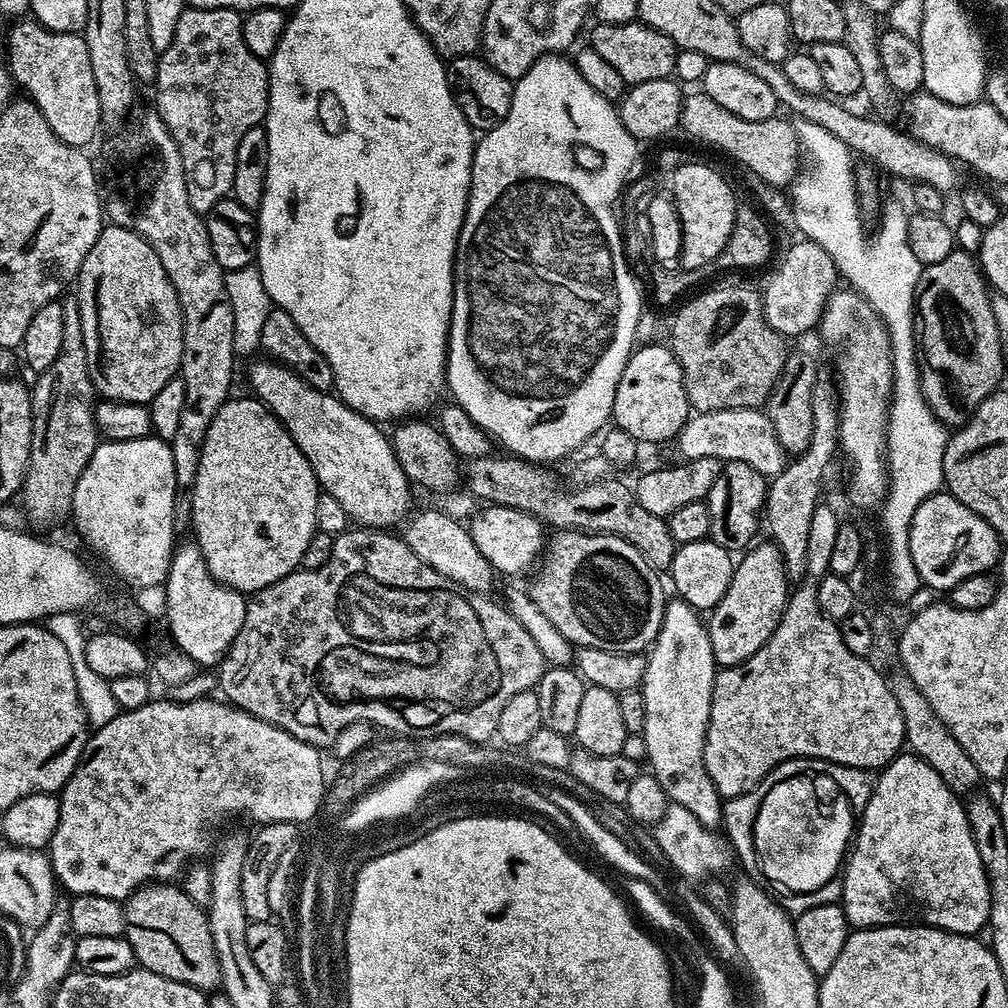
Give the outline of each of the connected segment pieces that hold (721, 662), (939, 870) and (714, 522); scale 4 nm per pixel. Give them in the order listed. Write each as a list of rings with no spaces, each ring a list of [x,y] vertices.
[[[774,542],[767,543],[749,547],[735,561],[730,586],[726,594],[722,594],[722,602],[711,609],[709,616],[712,617],[707,617],[710,650],[720,668],[744,664],[751,656],[758,654],[784,616],[784,607],[790,595],[790,581],[778,546]]]
[[[901,754],[897,756],[896,759],[891,760],[888,763],[887,768],[883,769],[883,771],[881,771],[877,776],[880,777],[875,777],[874,783],[872,785],[872,793],[868,795],[866,806],[859,813],[858,827],[854,833],[854,843],[851,845],[850,855],[847,857],[846,867],[843,871],[844,894],[842,897],[842,907],[844,909],[844,913],[846,914],[846,918],[848,919],[849,925],[851,925],[853,929],[859,930],[862,928],[883,928],[890,924],[903,924],[905,926],[916,926],[921,924],[930,928],[940,928],[944,932],[956,932],[960,936],[971,936],[973,934],[979,933],[979,928],[983,929],[988,923],[988,911],[990,910],[990,890],[988,889],[988,883],[986,882],[986,874],[982,870],[982,858],[978,858],[978,846],[974,846],[974,838],[972,837],[972,831],[968,825],[966,814],[964,813],[964,804],[962,803],[961,797],[957,795],[957,793],[952,792],[950,790],[950,786],[946,786],[946,782],[942,782],[942,778],[939,776],[939,774],[937,774],[937,772],[932,769],[932,767],[930,767],[930,765],[925,762],[925,760],[920,759],[920,757],[915,754]]]
[[[727,461],[721,467],[714,486],[710,486],[710,494],[706,501],[710,510],[710,530],[708,531],[710,539],[728,552],[743,553],[757,539],[755,538],[756,527],[759,524],[761,527],[767,494],[766,477],[758,470],[754,470],[754,466],[746,466],[746,462]]]

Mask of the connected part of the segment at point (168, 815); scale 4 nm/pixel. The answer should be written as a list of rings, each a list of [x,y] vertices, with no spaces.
[[[153,698],[138,710],[121,711],[113,720],[106,722],[106,726],[95,729],[89,735],[88,745],[84,748],[83,756],[80,757],[80,765],[72,771],[72,777],[64,783],[59,793],[58,830],[54,830],[52,843],[46,849],[52,862],[52,875],[56,877],[63,891],[65,888],[66,891],[72,892],[73,897],[101,896],[123,902],[146,884],[175,881],[193,861],[204,858],[212,848],[212,831],[215,830],[216,823],[226,819],[227,816],[245,816],[246,819],[253,820],[253,825],[256,826],[299,825],[300,820],[308,820],[316,811],[321,811],[326,795],[324,764],[320,761],[321,749],[315,744],[307,744],[294,738],[286,730],[270,722],[254,718],[241,708],[233,708],[223,699],[212,699],[216,698],[201,698],[179,704],[175,698],[168,698],[168,700]]]

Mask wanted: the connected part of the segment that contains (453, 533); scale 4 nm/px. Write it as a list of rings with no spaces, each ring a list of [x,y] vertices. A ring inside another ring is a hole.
[[[432,506],[422,509],[421,512],[414,512],[402,524],[402,539],[406,546],[410,546],[410,550],[414,550],[414,554],[418,554],[422,562],[426,562],[426,566],[438,570],[438,574],[458,582],[463,588],[471,592],[491,593],[494,569],[492,563],[482,554],[482,550],[474,546],[471,531],[461,521],[450,518],[445,512],[440,511],[439,507]]]

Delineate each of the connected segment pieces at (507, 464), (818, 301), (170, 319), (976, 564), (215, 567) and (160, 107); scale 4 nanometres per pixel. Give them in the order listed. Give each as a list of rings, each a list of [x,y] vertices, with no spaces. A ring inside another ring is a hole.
[[[511,454],[496,455],[471,457],[465,463],[468,465],[465,466],[464,470],[462,468],[463,479],[464,476],[468,479],[467,491],[471,492],[477,501],[487,502],[492,506],[516,508],[520,512],[528,512],[545,525],[551,526],[553,524],[556,530],[575,530],[602,536],[617,536],[626,542],[630,542],[630,546],[634,546],[634,550],[638,550],[638,554],[642,554],[642,558],[646,558],[648,565],[655,568],[657,573],[664,574],[671,569],[672,559],[678,546],[674,542],[674,538],[670,538],[667,519],[658,514],[650,514],[650,510],[643,508],[642,502],[638,502],[635,491],[629,485],[627,488],[620,480],[605,478],[598,481],[597,484],[586,484],[577,487],[572,490],[576,492],[568,495],[560,492],[559,478],[554,473],[548,472],[552,470],[547,467],[531,464],[528,460],[521,460],[520,457]]]
[[[797,239],[797,244],[788,248],[788,253],[780,260],[780,269],[768,280],[768,285],[762,288],[762,307],[764,321],[770,325],[779,336],[791,338],[800,336],[817,327],[824,307],[833,292],[837,291],[838,269],[832,261],[832,255],[818,242]]]
[[[109,223],[107,226],[101,227],[98,242],[94,242],[90,254],[86,254],[86,258],[82,262],[78,277],[79,284],[80,296],[78,295],[78,303],[80,305],[80,321],[82,322],[82,338],[86,346],[88,373],[92,379],[92,385],[95,386],[97,393],[103,399],[151,405],[154,394],[158,394],[158,390],[162,390],[162,386],[166,386],[166,382],[177,379],[182,354],[184,353],[184,315],[182,314],[182,306],[178,302],[178,294],[174,290],[166,270],[162,270],[162,262],[158,262],[158,254],[150,246],[150,242],[143,240],[138,233],[132,232],[129,228]]]
[[[947,491],[926,498],[910,526],[910,554],[921,581],[932,588],[947,590],[974,574],[991,573],[1002,555],[1002,541],[996,532],[974,510],[962,506]]]
[[[229,398],[218,414],[214,414],[210,430],[206,430],[206,442],[192,487],[191,531],[196,532],[194,543],[202,550],[212,577],[235,592],[251,594],[300,568],[302,554],[306,554],[306,546],[318,530],[316,507],[322,489],[310,462],[306,462],[302,450],[298,450],[290,434],[280,425],[280,419],[261,400],[247,399]]]
[[[185,7],[178,18],[178,30],[174,30],[174,42],[160,53],[154,91],[155,111],[160,113],[182,158],[190,206],[194,206],[196,212],[206,214],[232,191],[234,158],[242,134],[251,128],[261,127],[268,114],[268,66],[246,50],[241,13],[229,8]]]

